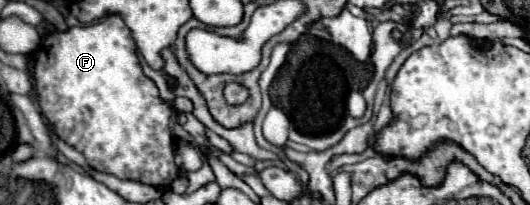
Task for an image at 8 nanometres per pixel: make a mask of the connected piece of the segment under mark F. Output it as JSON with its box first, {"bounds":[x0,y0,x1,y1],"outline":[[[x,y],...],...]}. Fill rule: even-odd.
{"bounds":[34,16,180,188],"outline":[[[108,16],[98,24],[74,26],[68,32],[54,32],[42,40],[34,62],[34,80],[40,100],[40,110],[54,126],[54,132],[68,146],[78,150],[86,162],[100,172],[120,180],[138,180],[156,188],[168,188],[180,176],[174,164],[174,140],[170,128],[172,108],[158,96],[152,80],[142,74],[136,58],[136,44],[120,16]],[[162,158],[172,158],[172,168],[162,170]]]}

